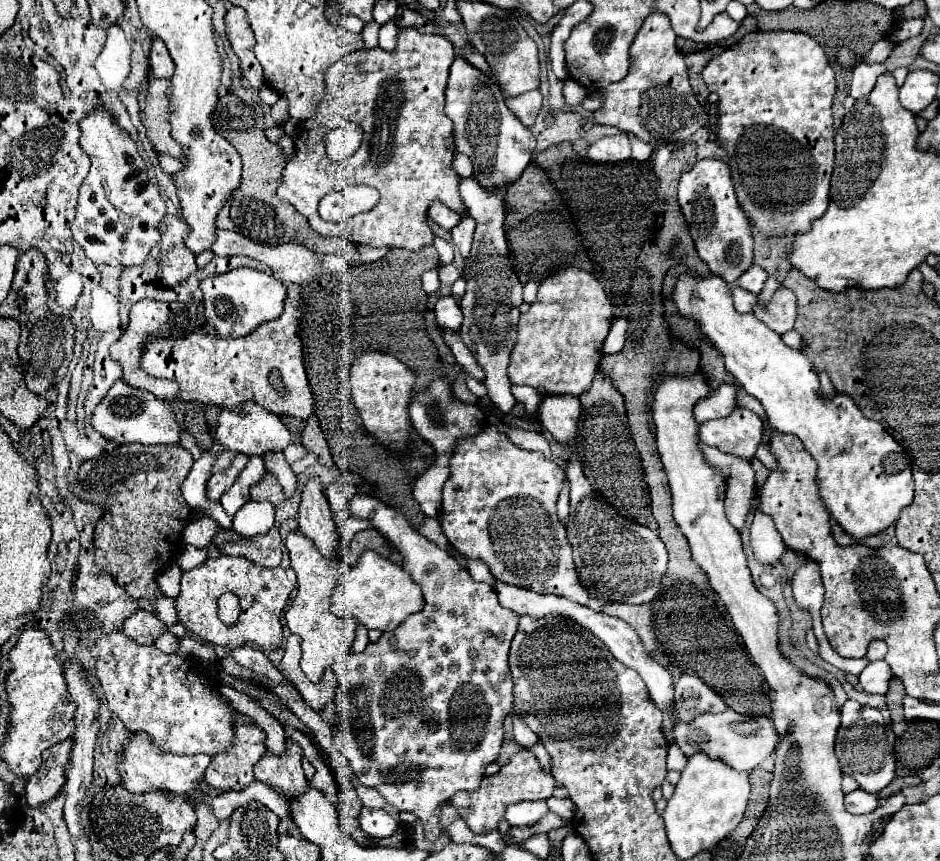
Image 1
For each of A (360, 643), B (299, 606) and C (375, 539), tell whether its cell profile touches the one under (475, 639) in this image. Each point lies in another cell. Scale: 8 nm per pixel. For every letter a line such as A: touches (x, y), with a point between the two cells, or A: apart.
A: touches (363, 649)
B: touches (339, 660)
C: touches (383, 535)

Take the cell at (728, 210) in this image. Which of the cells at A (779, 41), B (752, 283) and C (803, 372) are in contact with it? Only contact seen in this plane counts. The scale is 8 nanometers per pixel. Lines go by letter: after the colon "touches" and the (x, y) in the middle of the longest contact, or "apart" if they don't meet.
A: touches (736, 195)
B: touches (743, 272)
C: touches (721, 278)

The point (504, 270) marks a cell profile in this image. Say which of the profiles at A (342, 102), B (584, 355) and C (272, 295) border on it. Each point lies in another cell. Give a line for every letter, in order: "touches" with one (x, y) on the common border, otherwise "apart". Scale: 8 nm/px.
A: touches (470, 214)
B: touches (512, 351)
C: apart

